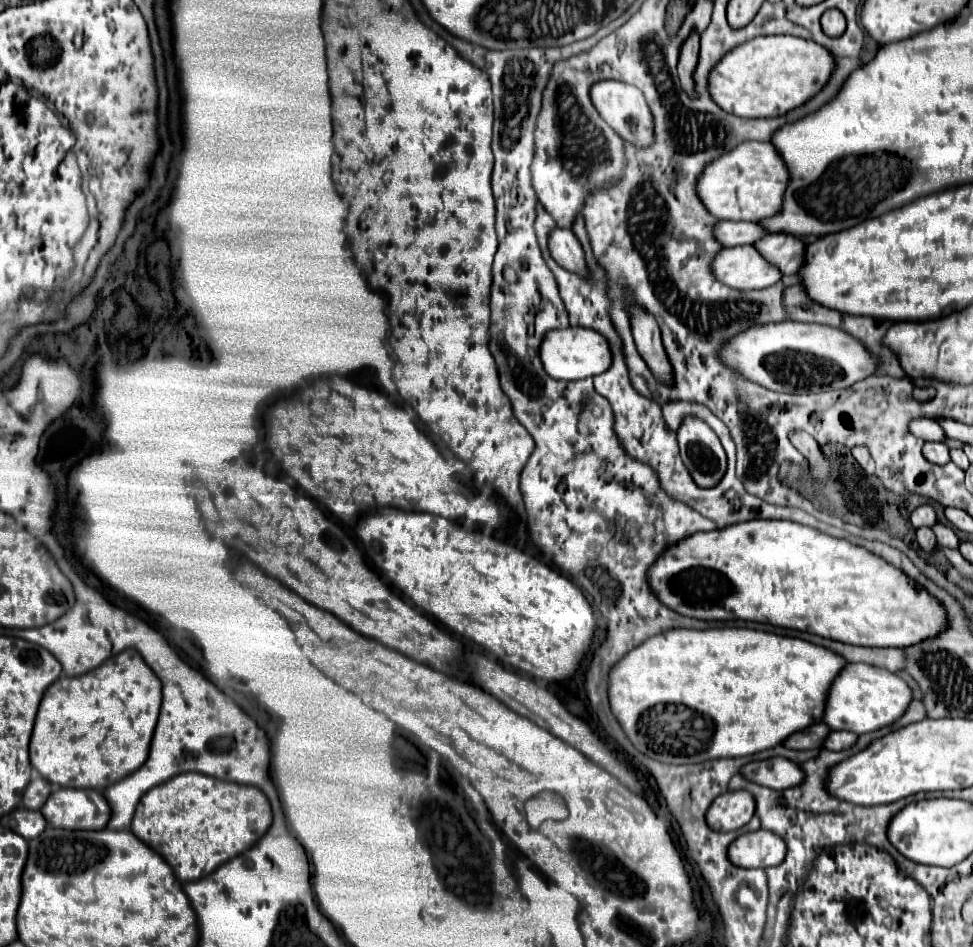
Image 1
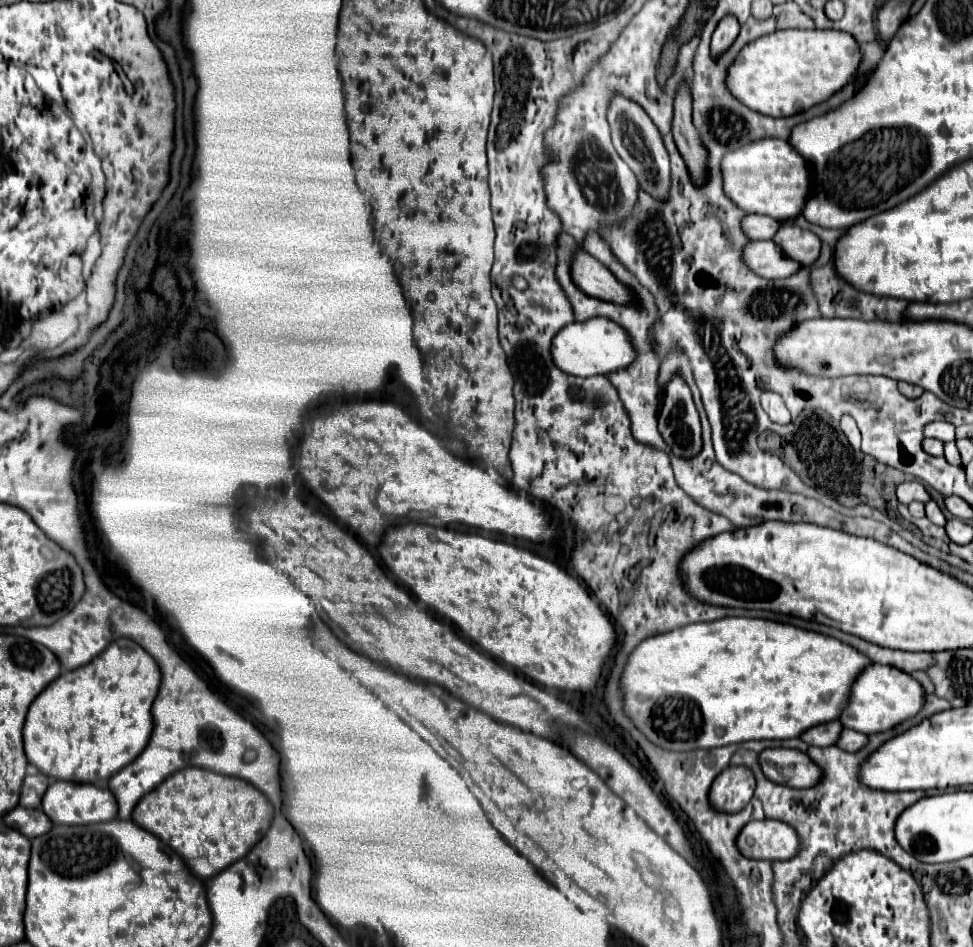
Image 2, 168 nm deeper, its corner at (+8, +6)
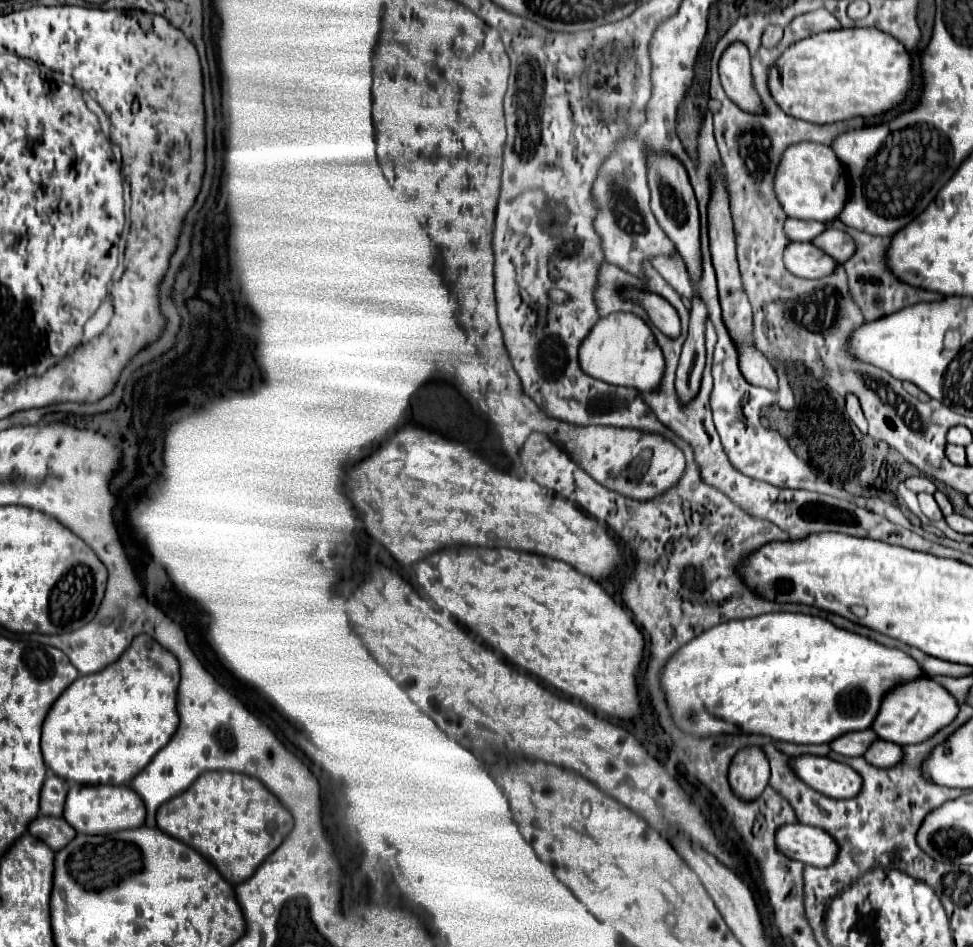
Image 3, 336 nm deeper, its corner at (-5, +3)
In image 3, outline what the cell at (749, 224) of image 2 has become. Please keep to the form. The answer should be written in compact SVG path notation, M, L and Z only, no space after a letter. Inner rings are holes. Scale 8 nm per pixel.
M795 218L785 220L785 236L789 236L789 240L795 240L795 242L811 242L823 230L825 230L823 222L795 220Z

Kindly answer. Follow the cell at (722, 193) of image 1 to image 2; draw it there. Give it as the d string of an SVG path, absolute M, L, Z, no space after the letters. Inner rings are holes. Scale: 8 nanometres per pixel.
M760 139L738 149L722 161L724 191L740 209L770 215L780 221L798 217L810 195L810 171L804 157L784 139Z

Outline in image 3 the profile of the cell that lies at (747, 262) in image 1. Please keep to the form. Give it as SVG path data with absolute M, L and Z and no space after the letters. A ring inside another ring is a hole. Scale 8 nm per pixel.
M791 242L789 246L785 246L783 264L793 276L807 280L829 276L837 266L837 262L825 252L821 252L813 244L803 242Z

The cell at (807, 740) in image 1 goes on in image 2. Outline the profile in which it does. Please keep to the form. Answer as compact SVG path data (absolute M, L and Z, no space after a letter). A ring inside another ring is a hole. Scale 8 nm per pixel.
M830 721L830 723L822 723L822 725L816 725L816 727L808 729L800 739L806 741L808 745L830 747L830 745L836 745L836 741L840 739L842 729L844 727L842 727L840 721Z

